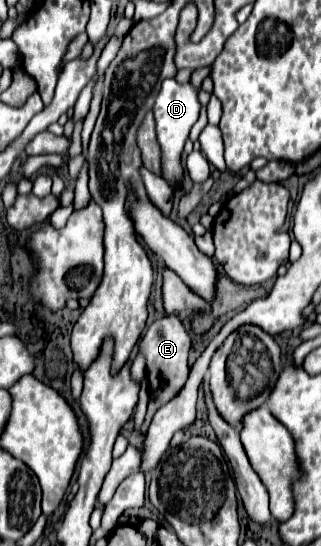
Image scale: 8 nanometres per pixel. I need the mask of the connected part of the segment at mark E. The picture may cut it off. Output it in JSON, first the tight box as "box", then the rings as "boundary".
{"box":[140,316,190,432],"boundary":[[[164,316],[164,318],[158,318],[154,324],[148,326],[148,330],[140,342],[140,350],[146,354],[146,370],[150,376],[150,388],[158,394],[158,402],[148,406],[148,414],[146,414],[146,420],[142,424],[142,432],[146,432],[154,412],[162,406],[162,400],[176,396],[188,378],[188,372],[190,372],[188,370],[190,334],[178,316]]]}

